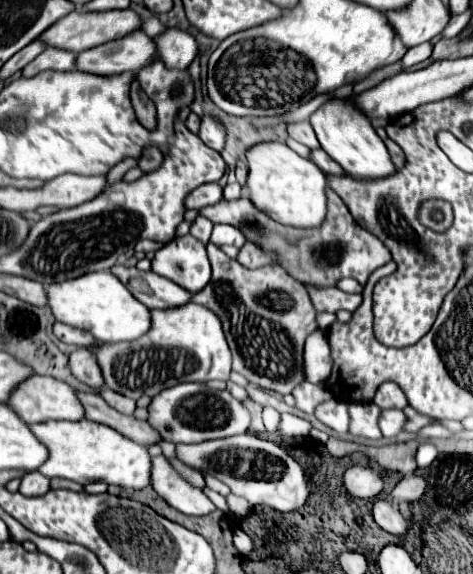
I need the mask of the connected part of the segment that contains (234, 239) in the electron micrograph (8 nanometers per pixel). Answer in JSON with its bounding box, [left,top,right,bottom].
[211,225,245,247]

